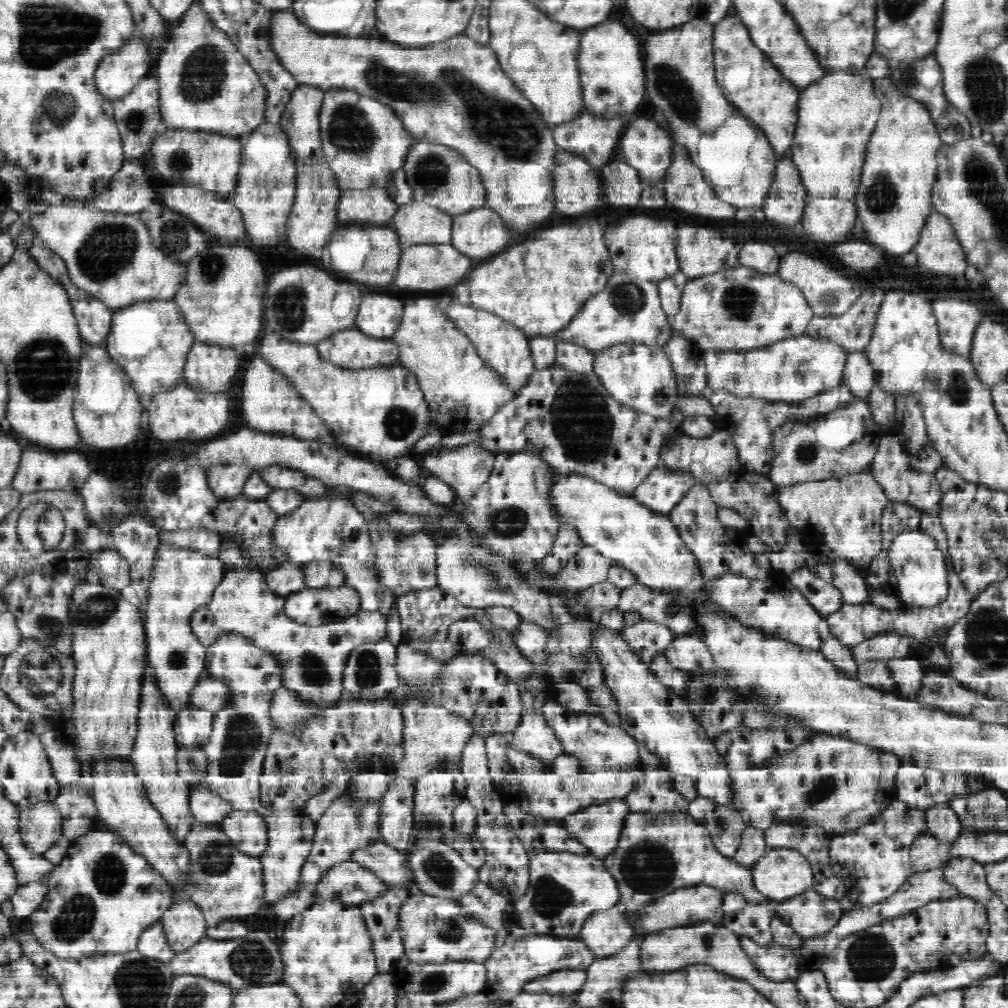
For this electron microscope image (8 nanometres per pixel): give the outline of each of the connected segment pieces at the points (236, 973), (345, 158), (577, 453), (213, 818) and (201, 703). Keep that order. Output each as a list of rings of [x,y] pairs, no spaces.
[[[249,931],[246,936],[232,940],[212,940],[204,937],[192,945],[192,948],[177,954],[168,962],[168,968],[177,976],[178,973],[195,973],[196,976],[206,976],[208,980],[220,980],[231,989],[248,988],[248,984],[276,984],[284,976],[284,961],[280,954],[279,942],[266,932]]]
[[[330,89],[325,91],[320,108],[320,132],[323,152],[329,170],[336,175],[340,188],[385,188],[390,185],[391,176],[403,168],[409,148],[416,141],[404,128],[402,119],[386,104],[375,97],[360,94],[354,89]]]
[[[548,366],[538,369],[528,379],[515,398],[504,406],[479,428],[479,446],[492,453],[533,452],[539,456],[560,478],[582,475],[585,478],[605,484],[623,494],[632,494],[644,479],[661,465],[660,452],[669,435],[680,429],[686,413],[676,407],[668,416],[652,416],[636,412],[618,400],[614,400],[600,382],[599,376],[588,373],[568,372],[563,366]]]
[[[205,785],[191,786],[190,794],[191,814],[198,823],[218,824],[230,812],[234,812],[228,801],[212,793]]]
[[[202,677],[190,691],[189,706],[217,713],[230,698],[230,683],[224,677]]]

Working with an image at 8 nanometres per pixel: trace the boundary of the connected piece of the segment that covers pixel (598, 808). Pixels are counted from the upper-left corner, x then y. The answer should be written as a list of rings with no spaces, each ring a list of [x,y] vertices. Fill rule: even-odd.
[[[625,800],[602,802],[569,814],[561,823],[596,857],[606,856],[619,847],[626,817],[630,809]]]

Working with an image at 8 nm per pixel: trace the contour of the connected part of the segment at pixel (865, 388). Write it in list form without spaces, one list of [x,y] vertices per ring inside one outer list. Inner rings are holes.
[[[852,352],[847,356],[842,384],[851,390],[853,396],[866,399],[870,394],[872,387],[876,386],[875,370],[868,361],[868,354],[861,352]]]

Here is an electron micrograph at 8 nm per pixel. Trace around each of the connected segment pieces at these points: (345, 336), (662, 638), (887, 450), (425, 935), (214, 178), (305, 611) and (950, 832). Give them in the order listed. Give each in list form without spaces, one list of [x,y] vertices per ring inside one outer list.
[[[354,326],[320,340],[316,346],[324,361],[344,369],[372,369],[400,364],[398,345],[392,339],[370,337]]]
[[[640,620],[632,626],[625,626],[621,635],[632,647],[632,651],[648,666],[676,637],[669,628],[649,620]]]
[[[894,433],[884,435],[878,442],[875,457],[868,469],[872,478],[883,488],[889,502],[903,502],[932,516],[942,511],[943,492],[935,473],[909,470],[909,453]]]
[[[415,891],[405,900],[399,913],[400,935],[404,941],[405,954],[414,963],[436,962],[442,960],[474,960],[484,963],[488,960],[495,946],[496,934],[493,928],[488,927],[475,917],[472,917],[456,900],[448,900],[447,897],[432,896],[430,893]]]
[[[160,129],[150,148],[154,168],[164,178],[165,185],[200,185],[222,198],[230,198],[238,184],[243,157],[239,138],[224,133],[200,132],[199,129]]]
[[[345,583],[332,588],[304,588],[289,594],[284,612],[298,624],[317,627],[354,616],[360,610],[360,604],[357,589]]]
[[[946,803],[936,804],[925,812],[927,813],[925,834],[933,835],[938,841],[951,845],[961,840],[965,829],[959,816],[946,806]]]

